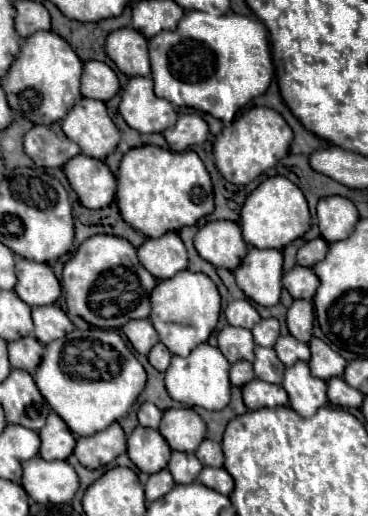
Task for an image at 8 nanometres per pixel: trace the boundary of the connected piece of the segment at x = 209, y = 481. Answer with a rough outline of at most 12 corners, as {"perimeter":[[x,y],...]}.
{"perimeter":[[203,468],[197,482],[225,496],[233,478],[225,468]]}

